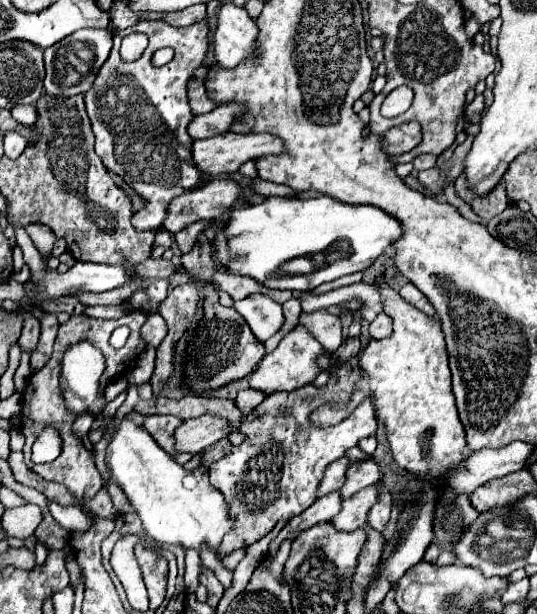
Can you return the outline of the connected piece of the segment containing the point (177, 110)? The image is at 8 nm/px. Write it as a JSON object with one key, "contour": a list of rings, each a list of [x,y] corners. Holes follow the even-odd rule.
{"contour":[[[140,21],[132,27],[114,35],[114,47],[102,69],[98,71],[98,77],[92,85],[92,89],[84,95],[86,101],[86,111],[92,121],[92,131],[96,135],[96,153],[104,161],[104,167],[116,175],[120,175],[132,191],[144,201],[144,207],[136,211],[132,217],[132,225],[138,231],[150,231],[150,229],[160,229],[162,221],[166,219],[166,209],[170,201],[182,193],[188,193],[190,189],[196,189],[204,181],[204,173],[194,165],[192,157],[192,137],[188,135],[188,123],[194,117],[190,103],[188,103],[188,93],[186,93],[186,81],[194,75],[194,69],[198,69],[204,63],[204,57],[208,53],[208,21],[198,21],[190,27],[178,27],[174,29],[172,25],[166,25],[166,21]],[[128,33],[146,33],[148,35],[148,47],[142,53],[138,61],[126,63],[120,59],[118,49],[120,41]],[[160,47],[172,47],[174,49],[174,59],[156,69],[150,65],[150,57],[156,49]]]}

